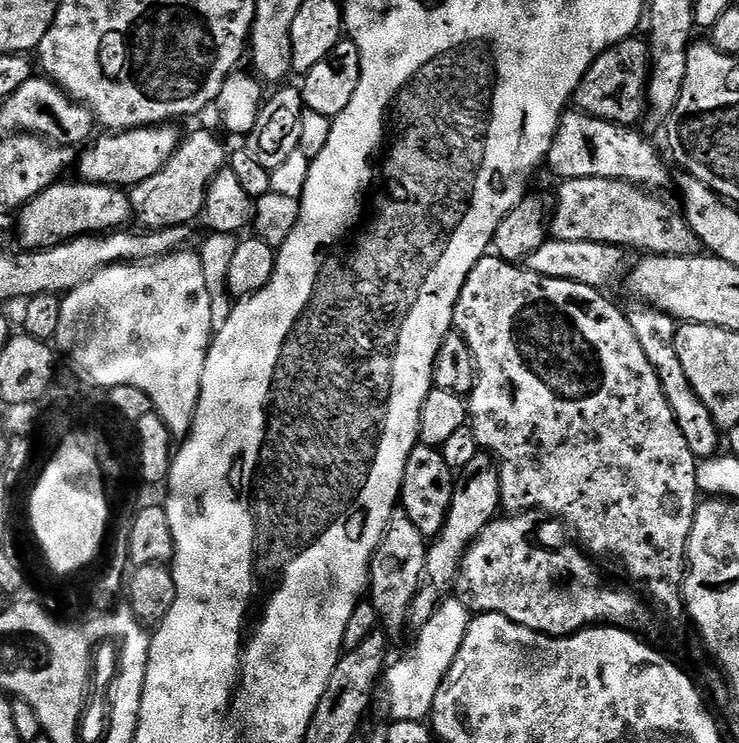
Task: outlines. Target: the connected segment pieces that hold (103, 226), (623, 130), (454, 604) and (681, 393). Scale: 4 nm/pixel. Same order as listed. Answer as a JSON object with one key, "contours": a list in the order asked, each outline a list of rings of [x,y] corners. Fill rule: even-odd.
{"contours":[[[[57,182],[51,184],[42,194],[38,194],[29,204],[20,209],[16,220],[16,236],[20,239],[19,247],[24,250],[39,250],[41,248],[53,248],[59,244],[66,244],[70,240],[76,240],[79,236],[91,236],[93,234],[107,234],[113,230],[125,227],[127,220],[133,219],[132,198],[125,189],[116,187],[115,184],[89,184],[87,182],[75,182],[76,184],[64,184]]],[[[579,110],[565,111],[560,118],[560,125],[552,139],[552,145],[548,151],[547,167],[552,167],[552,172],[560,176],[561,181],[573,180],[574,178],[610,178],[611,180],[628,180],[631,184],[647,186],[652,190],[664,190],[669,187],[668,168],[660,157],[660,152],[644,136],[639,136],[631,127],[606,122],[602,118],[588,116]]],[[[446,598],[436,608],[430,622],[419,625],[420,637],[416,640],[416,650],[412,656],[398,661],[396,665],[393,663],[386,672],[388,708],[392,711],[392,720],[427,721],[431,717],[438,686],[442,686],[450,666],[454,666],[458,650],[462,650],[462,638],[466,638],[469,619],[468,608],[461,600]]],[[[636,306],[633,312],[627,313],[630,326],[638,337],[638,346],[650,358],[650,366],[656,368],[658,378],[662,382],[662,390],[670,402],[670,410],[674,410],[674,418],[678,422],[678,430],[686,437],[690,450],[695,454],[697,461],[710,460],[721,451],[721,429],[717,428],[710,410],[702,406],[698,394],[690,386],[686,378],[686,370],[682,370],[682,362],[678,362],[678,346],[676,345],[677,321],[673,320],[666,312],[658,312],[655,308]]]]}

